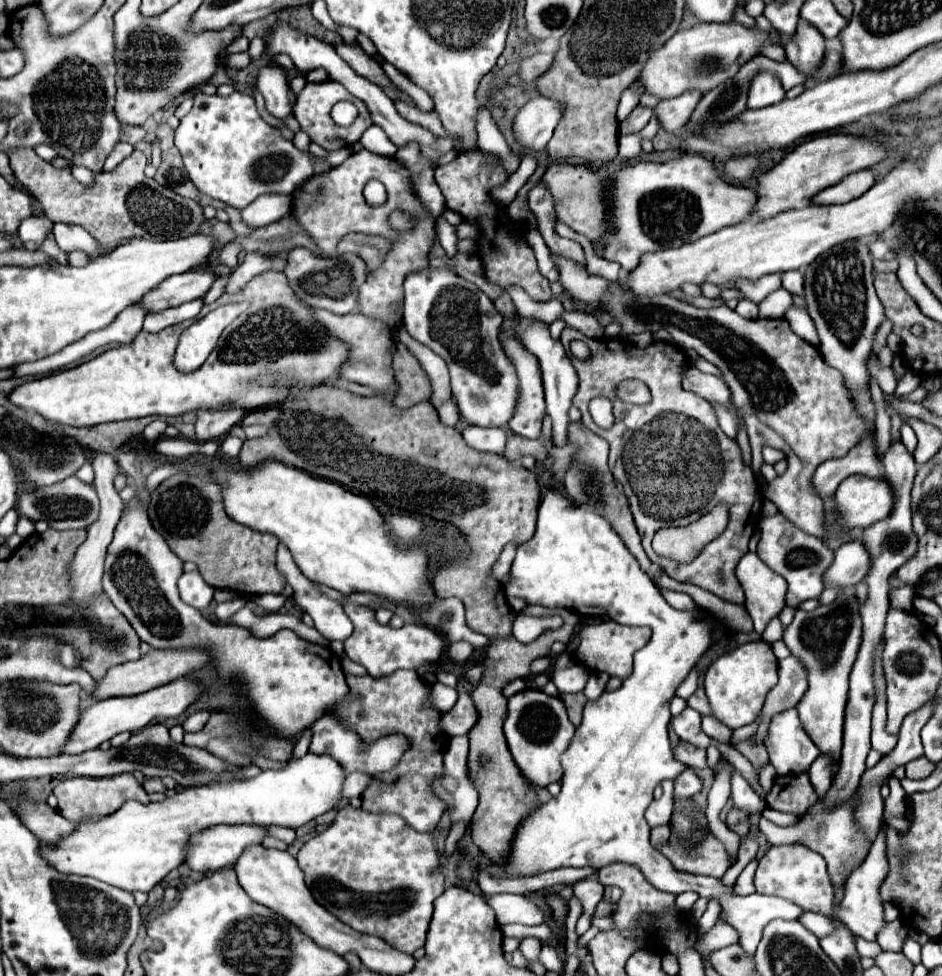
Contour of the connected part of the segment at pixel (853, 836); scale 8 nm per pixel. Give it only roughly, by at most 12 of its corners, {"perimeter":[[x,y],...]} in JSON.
{"perimeter":[[856,794],[824,810],[820,800],[796,826],[760,818],[770,844],[802,842],[824,856],[840,886],[866,858],[854,826]]}

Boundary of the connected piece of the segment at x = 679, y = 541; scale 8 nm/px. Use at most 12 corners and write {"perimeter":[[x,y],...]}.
{"perimeter":[[719,504],[688,526],[660,528],[652,548],[692,562],[722,534],[728,508]]}

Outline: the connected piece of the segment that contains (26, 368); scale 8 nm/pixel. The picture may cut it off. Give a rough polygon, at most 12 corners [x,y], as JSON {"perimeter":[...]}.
{"perimeter":[[140,306],[58,354],[10,368],[12,376],[60,370],[108,342],[130,344],[142,330]]}

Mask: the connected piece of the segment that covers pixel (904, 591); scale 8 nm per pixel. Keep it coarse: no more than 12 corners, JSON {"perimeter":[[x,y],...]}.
{"perimeter":[[902,586],[892,594],[892,606],[912,612],[914,586]]}

